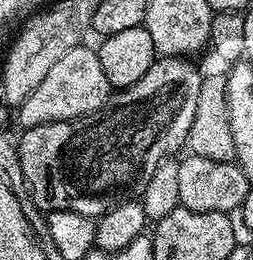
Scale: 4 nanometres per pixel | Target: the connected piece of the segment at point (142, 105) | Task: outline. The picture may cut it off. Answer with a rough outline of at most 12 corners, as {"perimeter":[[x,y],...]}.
{"perimeter":[[159,57],[23,129],[35,207],[98,219],[187,144],[204,79]]}

